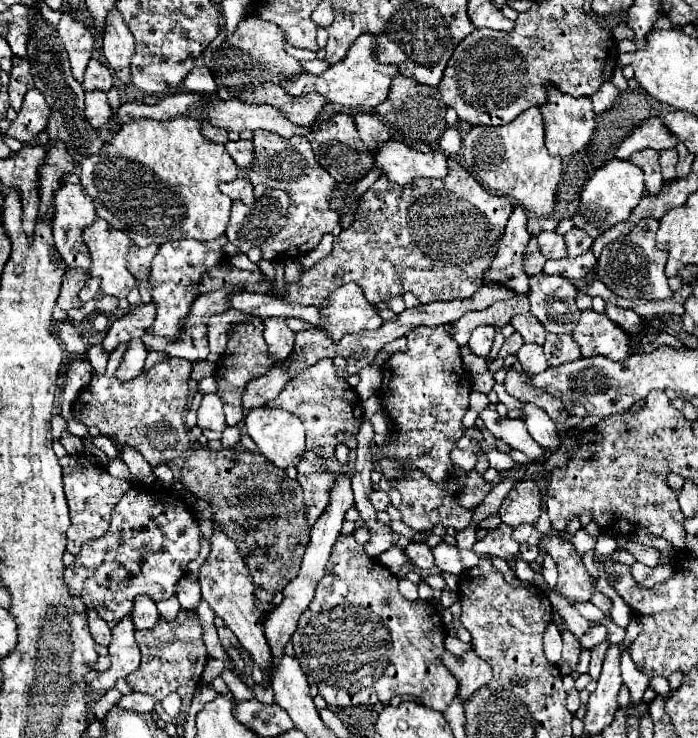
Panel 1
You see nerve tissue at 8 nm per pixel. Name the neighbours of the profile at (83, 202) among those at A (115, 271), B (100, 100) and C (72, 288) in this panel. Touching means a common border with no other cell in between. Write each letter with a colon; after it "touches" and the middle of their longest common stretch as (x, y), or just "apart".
A: touches (87, 245)
B: apart
C: touches (80, 269)

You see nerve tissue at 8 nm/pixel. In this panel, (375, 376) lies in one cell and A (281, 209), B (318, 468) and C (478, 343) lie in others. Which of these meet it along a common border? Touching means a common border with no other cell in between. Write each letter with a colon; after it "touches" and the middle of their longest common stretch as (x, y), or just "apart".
A: apart
B: touches (357, 394)
C: apart

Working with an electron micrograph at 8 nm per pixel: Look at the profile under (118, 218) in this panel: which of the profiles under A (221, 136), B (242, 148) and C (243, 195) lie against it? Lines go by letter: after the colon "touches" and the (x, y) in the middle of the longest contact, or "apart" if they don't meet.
A: touches (206, 138)
B: touches (230, 155)
C: touches (226, 194)

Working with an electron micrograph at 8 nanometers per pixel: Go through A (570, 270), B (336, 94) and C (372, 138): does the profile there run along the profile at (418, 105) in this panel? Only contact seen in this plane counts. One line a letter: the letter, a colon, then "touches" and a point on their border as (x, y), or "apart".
A: apart
B: touches (387, 91)
C: touches (384, 123)

